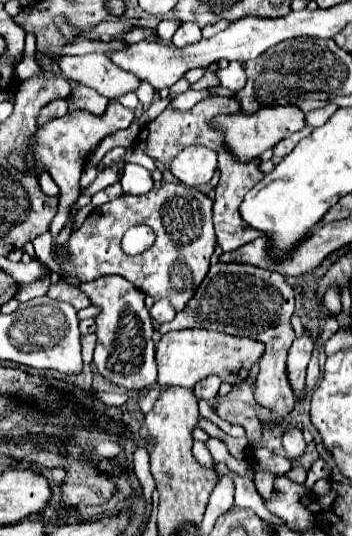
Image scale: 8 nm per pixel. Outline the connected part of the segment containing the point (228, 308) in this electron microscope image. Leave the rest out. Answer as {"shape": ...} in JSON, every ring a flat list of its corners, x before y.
{"shape":[[214,264,210,266,206,278,198,286,196,294,190,298,184,310,176,312,174,320,160,324,160,332,182,328,208,328,224,332,230,336,248,336,266,344,266,350,259,361,259,374,254,388,254,396,262,406,274,410,270,420,278,420,294,406,294,390,286,374,286,358,290,344,294,340,294,330,290,326,290,316,294,312,294,290,282,274,268,272,248,264]]}

